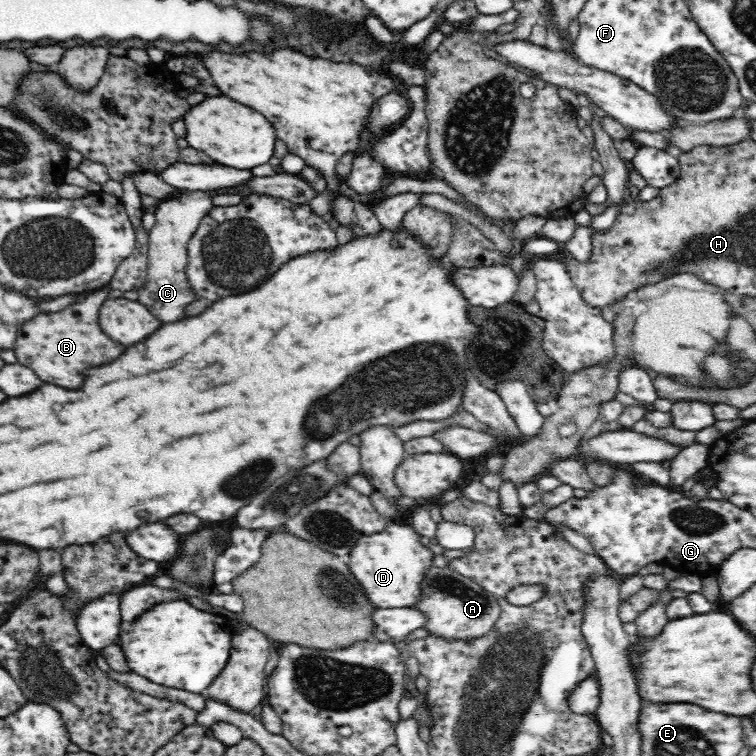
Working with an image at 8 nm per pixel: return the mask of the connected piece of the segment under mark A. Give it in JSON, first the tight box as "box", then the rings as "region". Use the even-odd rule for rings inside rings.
{"box":[409,565,502,644],"region":[[[434,565],[425,568],[422,580],[420,580],[420,596],[409,607],[424,615],[425,621],[421,628],[426,630],[429,636],[440,640],[458,640],[461,644],[478,640],[478,638],[482,638],[487,632],[490,632],[502,612],[498,597],[494,597],[488,590],[484,590],[482,586],[476,584],[473,580],[450,570],[447,566],[438,567]]]}

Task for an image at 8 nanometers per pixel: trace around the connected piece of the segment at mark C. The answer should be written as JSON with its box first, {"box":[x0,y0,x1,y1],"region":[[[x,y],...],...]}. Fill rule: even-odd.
{"box":[138,190,219,322],"region":[[[181,190],[170,196],[158,200],[147,194],[140,194],[142,206],[155,204],[154,216],[156,224],[148,233],[148,270],[147,281],[138,291],[138,302],[148,307],[148,310],[162,322],[176,322],[182,320],[186,306],[196,300],[194,291],[187,281],[187,248],[189,240],[199,228],[200,220],[209,213],[214,206],[214,198],[219,194],[212,190]]]}

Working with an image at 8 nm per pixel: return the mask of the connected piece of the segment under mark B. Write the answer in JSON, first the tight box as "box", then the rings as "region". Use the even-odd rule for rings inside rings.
{"box":[14,284,124,386],"region":[[[110,284],[104,285],[92,291],[88,300],[80,304],[66,306],[62,312],[54,314],[38,314],[24,322],[24,326],[20,326],[20,334],[16,334],[14,346],[18,362],[32,368],[44,382],[56,382],[56,386],[80,386],[80,382],[84,382],[86,368],[116,360],[124,352],[124,346],[112,342],[96,322],[98,308],[110,296],[111,289]]]}

